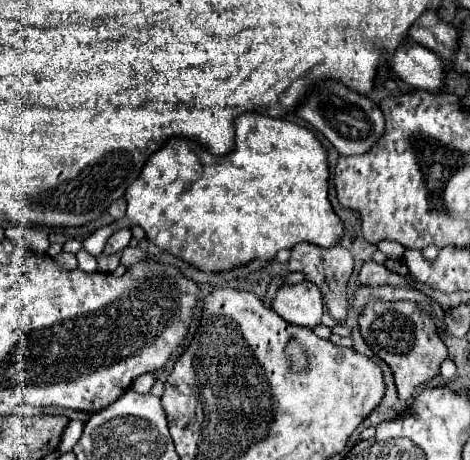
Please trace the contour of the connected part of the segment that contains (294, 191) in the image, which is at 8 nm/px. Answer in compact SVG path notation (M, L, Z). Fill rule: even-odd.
M249 113L235 121L235 151L227 157L213 157L199 143L189 139L171 139L163 149L155 151L125 193L127 215L91 233L83 241L83 249L97 257L117 229L131 229L135 225L139 225L147 239L161 251L169 251L187 265L207 273L231 271L251 265L253 261L269 263L279 251L293 249L299 243L331 249L341 243L345 225L333 211L327 191L329 155L319 139L309 129L287 119Z

